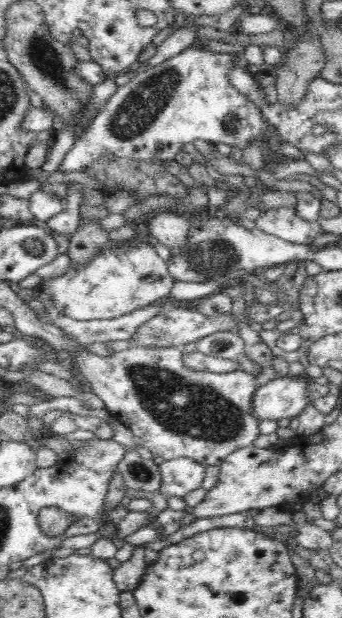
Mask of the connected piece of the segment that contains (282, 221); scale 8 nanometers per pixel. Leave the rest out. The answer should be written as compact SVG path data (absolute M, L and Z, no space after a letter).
M288 205L262 210L255 222L261 231L293 244L312 246L315 239L325 233L316 221L304 220L297 214L296 207Z

